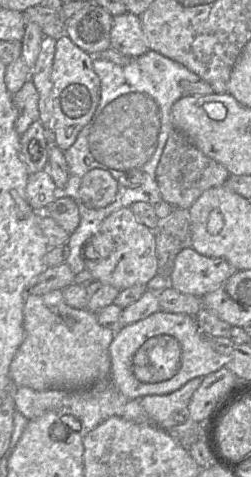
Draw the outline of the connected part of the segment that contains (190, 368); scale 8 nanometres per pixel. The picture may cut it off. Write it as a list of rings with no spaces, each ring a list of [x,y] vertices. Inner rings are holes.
[[[158,311],[143,320],[115,331],[109,346],[110,379],[128,399],[140,400],[148,395],[166,395],[196,377],[205,377],[227,363],[205,340],[194,316]]]

